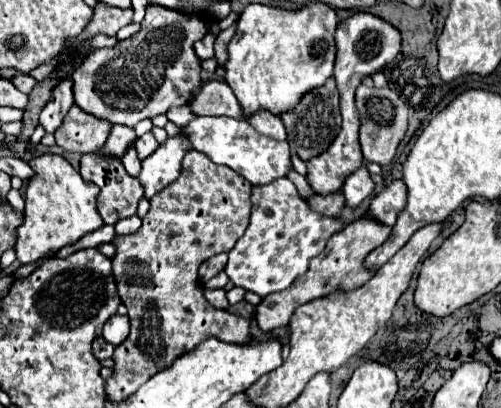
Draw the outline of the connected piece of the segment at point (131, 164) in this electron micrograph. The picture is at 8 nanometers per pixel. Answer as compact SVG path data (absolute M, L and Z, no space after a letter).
M131 144L131 146L127 148L127 152L123 154L123 166L125 166L125 170L127 170L131 176L137 176L139 170L141 170L141 160L135 156L135 146L133 146L133 144Z

